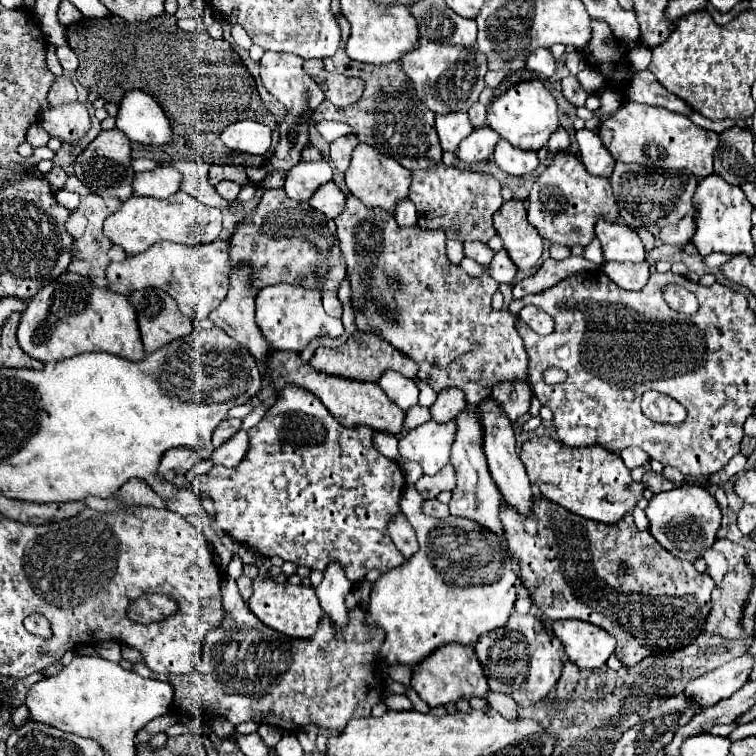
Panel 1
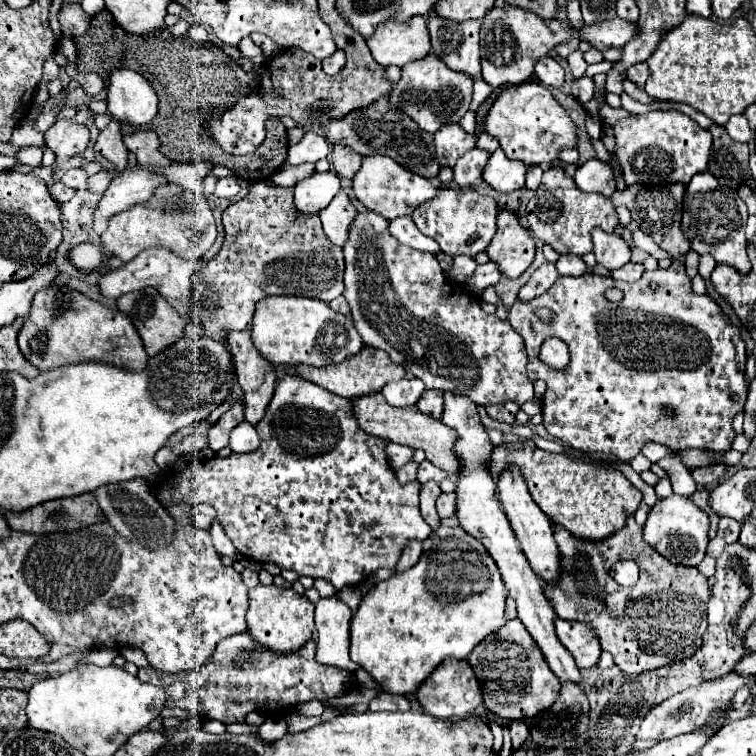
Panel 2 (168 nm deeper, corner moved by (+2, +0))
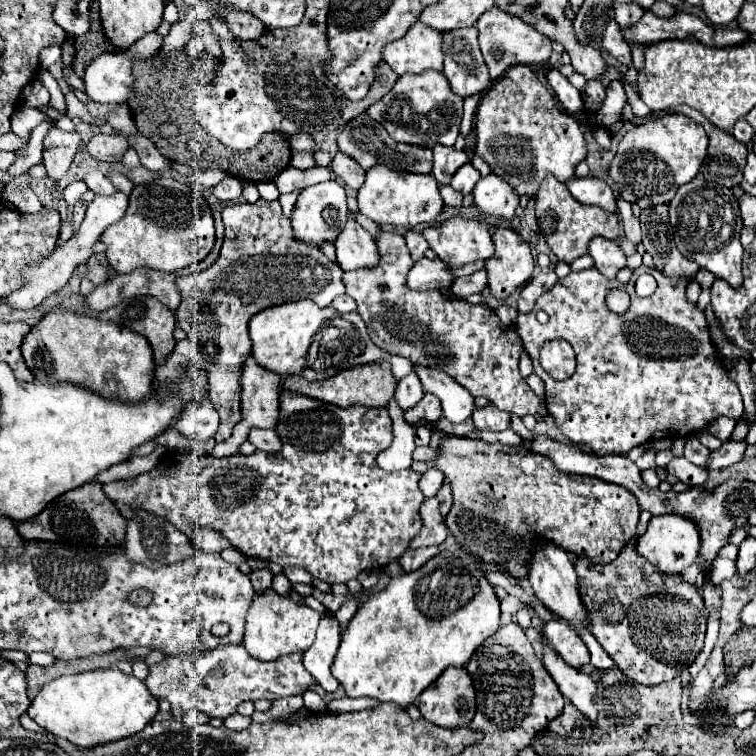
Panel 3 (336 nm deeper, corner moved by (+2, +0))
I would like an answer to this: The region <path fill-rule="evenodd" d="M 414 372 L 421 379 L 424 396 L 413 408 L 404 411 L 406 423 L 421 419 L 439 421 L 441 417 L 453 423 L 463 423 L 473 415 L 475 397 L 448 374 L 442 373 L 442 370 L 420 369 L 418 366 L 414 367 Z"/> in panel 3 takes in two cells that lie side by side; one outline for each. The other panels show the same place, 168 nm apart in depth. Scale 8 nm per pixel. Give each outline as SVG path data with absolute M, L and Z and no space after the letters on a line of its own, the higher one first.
M418 366L414 367L414 372L421 379L424 393L430 392L441 401L444 418L453 423L463 423L473 415L475 397L448 374L442 373L442 370L420 369Z
M430 392L424 393L421 401L413 408L404 411L404 421L408 424L418 422L421 419L439 421L441 417L443 417L441 401Z

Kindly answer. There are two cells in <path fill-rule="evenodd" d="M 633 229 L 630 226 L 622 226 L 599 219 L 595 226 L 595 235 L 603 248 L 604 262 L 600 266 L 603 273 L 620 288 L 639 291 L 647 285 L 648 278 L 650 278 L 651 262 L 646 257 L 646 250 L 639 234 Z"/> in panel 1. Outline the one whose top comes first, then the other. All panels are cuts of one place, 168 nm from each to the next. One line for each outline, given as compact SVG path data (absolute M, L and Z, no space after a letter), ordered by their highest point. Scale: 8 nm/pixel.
M599 219L595 235L603 248L604 261L640 263L647 259L639 234L630 228Z
M649 260L640 263L604 261L600 269L620 288L639 291L647 285L650 278L650 264Z

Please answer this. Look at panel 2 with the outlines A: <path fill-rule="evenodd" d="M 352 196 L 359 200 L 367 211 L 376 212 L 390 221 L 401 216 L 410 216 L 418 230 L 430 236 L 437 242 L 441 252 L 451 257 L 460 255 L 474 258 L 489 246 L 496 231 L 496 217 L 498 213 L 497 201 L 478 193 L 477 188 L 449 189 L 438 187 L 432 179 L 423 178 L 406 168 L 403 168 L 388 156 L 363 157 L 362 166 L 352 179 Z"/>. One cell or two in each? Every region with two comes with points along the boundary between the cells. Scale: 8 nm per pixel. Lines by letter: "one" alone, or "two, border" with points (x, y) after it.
A: two, border (438, 187), (434, 196), (424, 201), (412, 213), (412, 216)

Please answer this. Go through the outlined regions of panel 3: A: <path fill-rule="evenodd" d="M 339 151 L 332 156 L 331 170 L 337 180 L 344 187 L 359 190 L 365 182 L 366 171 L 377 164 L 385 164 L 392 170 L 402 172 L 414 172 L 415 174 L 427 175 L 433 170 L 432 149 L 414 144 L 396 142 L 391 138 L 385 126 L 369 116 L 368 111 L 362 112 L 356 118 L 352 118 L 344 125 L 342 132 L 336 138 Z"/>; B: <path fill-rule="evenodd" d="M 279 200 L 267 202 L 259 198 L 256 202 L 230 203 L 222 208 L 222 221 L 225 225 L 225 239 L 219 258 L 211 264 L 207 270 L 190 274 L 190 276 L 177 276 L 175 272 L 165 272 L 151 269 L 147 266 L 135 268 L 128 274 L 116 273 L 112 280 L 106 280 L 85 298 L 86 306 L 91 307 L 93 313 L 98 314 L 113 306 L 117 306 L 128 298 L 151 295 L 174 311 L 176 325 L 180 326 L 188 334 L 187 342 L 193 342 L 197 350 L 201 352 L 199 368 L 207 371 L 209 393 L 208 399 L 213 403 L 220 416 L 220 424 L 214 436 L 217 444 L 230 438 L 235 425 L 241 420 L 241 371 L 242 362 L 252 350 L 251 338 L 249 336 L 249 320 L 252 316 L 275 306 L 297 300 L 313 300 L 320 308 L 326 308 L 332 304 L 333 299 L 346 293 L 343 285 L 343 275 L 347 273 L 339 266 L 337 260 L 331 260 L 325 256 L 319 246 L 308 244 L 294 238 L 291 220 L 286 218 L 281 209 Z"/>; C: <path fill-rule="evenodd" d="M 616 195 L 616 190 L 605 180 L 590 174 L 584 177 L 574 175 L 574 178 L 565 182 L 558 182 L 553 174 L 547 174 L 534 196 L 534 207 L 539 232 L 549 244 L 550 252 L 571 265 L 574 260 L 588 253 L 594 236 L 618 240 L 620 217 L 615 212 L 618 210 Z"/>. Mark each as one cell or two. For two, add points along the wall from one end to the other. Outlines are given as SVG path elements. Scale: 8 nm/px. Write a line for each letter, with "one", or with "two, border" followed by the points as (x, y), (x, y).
A: two, border (339, 151), (347, 153), (366, 170)
B: two, border (178, 277), (175, 283), (180, 294), (180, 301), (174, 311)
C: two, border (564, 182), (569, 193), (574, 198), (583, 203), (597, 205), (614, 212)

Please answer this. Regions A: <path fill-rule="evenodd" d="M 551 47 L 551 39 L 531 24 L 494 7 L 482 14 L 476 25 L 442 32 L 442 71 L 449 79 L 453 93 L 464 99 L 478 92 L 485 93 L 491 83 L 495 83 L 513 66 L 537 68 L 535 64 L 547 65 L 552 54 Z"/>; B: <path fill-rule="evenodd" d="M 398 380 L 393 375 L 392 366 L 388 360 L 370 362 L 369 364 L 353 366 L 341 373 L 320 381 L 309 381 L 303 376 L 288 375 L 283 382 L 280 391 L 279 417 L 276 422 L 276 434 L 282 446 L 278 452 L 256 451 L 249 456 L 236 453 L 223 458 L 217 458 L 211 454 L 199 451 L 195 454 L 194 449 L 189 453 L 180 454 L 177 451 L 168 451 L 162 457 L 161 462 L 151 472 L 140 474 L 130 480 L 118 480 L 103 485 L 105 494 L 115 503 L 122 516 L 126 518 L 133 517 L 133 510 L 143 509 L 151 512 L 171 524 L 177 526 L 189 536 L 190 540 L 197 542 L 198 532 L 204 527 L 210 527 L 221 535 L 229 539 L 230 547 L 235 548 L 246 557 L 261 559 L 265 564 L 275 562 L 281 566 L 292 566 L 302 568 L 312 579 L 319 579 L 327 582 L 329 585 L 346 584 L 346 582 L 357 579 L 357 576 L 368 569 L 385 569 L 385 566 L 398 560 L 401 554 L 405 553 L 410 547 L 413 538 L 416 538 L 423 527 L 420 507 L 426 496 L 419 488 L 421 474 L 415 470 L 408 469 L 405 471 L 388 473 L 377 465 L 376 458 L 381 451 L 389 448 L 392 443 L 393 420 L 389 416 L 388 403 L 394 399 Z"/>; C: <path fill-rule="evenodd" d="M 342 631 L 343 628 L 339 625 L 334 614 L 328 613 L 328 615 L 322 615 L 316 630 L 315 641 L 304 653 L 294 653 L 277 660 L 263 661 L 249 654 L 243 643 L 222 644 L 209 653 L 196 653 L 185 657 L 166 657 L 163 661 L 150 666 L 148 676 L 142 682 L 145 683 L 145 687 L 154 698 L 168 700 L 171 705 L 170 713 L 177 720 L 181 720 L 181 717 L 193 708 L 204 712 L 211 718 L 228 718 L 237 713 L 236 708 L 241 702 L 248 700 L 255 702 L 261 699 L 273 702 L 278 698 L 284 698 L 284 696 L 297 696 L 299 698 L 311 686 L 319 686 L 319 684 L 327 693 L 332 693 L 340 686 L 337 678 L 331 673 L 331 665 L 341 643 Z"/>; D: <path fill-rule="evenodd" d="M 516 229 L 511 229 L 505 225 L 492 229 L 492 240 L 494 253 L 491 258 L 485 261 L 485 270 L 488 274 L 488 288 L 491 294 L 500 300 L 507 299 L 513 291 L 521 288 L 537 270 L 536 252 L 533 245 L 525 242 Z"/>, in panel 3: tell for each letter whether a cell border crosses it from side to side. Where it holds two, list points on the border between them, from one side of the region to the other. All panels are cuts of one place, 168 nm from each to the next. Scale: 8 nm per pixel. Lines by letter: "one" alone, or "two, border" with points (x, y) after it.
A: two, border (476, 25), (477, 42), (488, 78), (491, 82)
B: two, border (282, 388), (291, 389), (336, 405), (348, 406), (359, 404), (387, 407)
C: two, border (303, 653), (302, 665), (319, 683)
D: one

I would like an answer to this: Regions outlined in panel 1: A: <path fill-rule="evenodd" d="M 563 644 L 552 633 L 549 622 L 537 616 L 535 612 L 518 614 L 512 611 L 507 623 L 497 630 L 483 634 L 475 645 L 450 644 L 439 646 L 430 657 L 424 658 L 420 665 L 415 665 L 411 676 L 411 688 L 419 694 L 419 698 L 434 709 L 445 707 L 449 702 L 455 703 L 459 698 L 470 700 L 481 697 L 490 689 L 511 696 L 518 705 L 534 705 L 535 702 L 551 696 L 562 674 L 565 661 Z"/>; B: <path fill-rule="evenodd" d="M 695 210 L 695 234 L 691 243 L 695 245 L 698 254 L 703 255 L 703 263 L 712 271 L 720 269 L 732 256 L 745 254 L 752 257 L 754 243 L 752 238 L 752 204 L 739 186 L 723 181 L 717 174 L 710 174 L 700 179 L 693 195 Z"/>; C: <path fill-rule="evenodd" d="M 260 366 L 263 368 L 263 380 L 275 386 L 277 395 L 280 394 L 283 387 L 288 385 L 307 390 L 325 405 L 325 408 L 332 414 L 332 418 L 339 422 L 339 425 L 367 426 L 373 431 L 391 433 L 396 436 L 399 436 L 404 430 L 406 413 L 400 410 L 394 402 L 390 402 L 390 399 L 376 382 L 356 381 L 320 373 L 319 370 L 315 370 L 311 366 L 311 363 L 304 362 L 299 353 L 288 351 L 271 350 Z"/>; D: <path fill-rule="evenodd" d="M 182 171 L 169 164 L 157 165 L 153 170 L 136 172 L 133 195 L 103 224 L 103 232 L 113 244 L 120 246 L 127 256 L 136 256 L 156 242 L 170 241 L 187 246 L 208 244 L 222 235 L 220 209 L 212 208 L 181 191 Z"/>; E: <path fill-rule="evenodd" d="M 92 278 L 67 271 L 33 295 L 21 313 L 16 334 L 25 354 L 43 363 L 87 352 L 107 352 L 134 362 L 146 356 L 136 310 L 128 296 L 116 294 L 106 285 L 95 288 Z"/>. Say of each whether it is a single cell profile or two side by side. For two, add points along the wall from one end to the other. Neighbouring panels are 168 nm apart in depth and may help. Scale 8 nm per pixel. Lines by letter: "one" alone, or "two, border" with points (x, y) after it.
A: two, border (474, 645), (475, 657), (482, 668), (483, 676), (490, 688)
B: two, border (703, 257), (712, 251), (721, 251), (731, 257)
C: one
D: two, border (180, 191), (176, 191), (166, 198), (134, 195)
E: one

